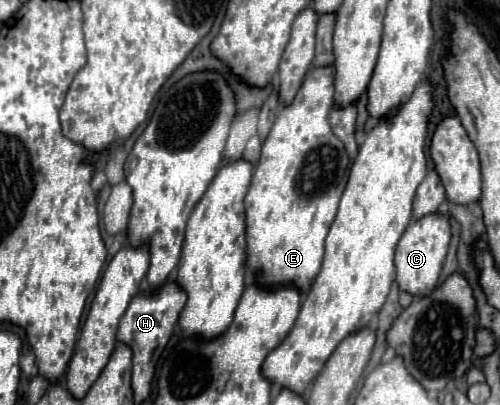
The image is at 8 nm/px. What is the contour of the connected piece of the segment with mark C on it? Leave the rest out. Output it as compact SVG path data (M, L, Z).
M436 213L426 215L422 219L412 219L410 225L406 227L404 235L398 241L396 255L394 255L394 265L396 265L396 283L400 291L406 291L410 295L420 295L426 297L434 291L442 263L446 259L450 243L450 223L446 217L438 217Z

